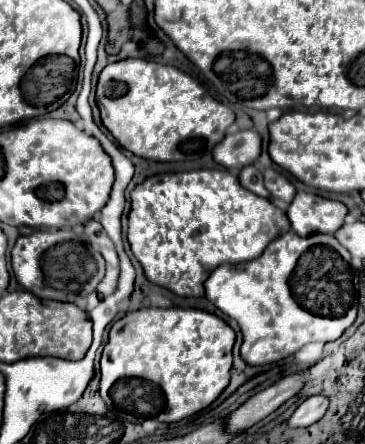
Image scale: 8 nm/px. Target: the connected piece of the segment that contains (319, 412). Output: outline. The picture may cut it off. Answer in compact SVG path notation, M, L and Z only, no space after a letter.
M310 396L306 398L296 410L294 414L288 418L288 426L290 428L302 428L302 426L310 426L316 420L320 420L320 416L324 416L328 408L328 398L324 396Z

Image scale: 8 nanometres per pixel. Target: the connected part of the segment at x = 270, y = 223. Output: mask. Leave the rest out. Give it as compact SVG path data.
M190 170L190 172L176 172L176 174L158 174L158 176L152 176L152 178L144 180L142 184L138 184L132 190L130 198L132 198L132 210L128 214L128 242L130 242L132 254L142 264L142 268L146 272L146 278L150 282L154 282L158 286L164 286L164 288L176 292L178 296L204 296L204 282L206 282L206 278L210 276L212 270L216 270L222 264L242 264L242 262L256 260L272 240L276 240L278 236L282 236L290 230L290 220L286 218L284 210L274 206L272 200L260 198L254 192L242 188L240 182L238 182L238 176L228 172L228 170Z

